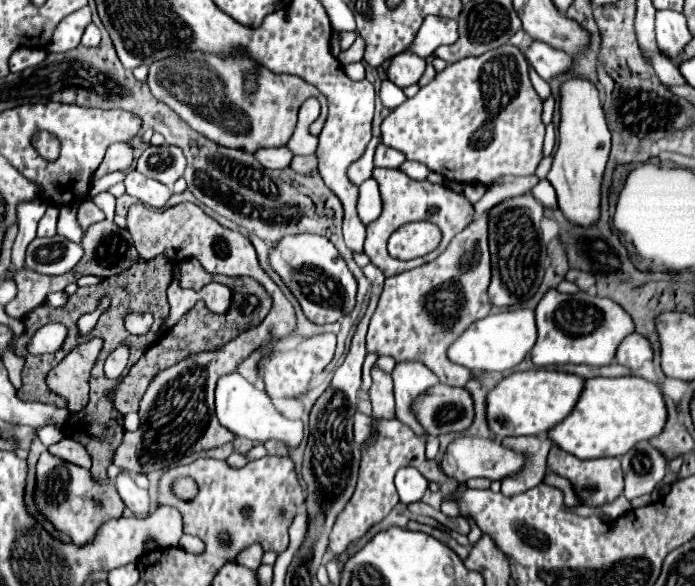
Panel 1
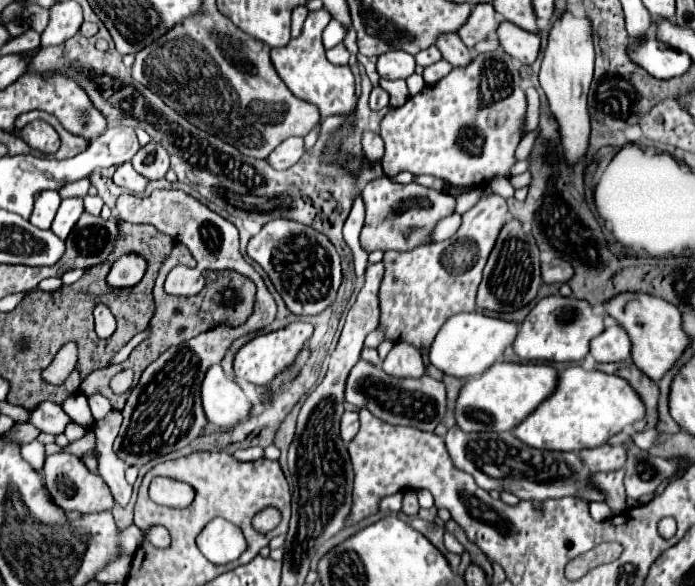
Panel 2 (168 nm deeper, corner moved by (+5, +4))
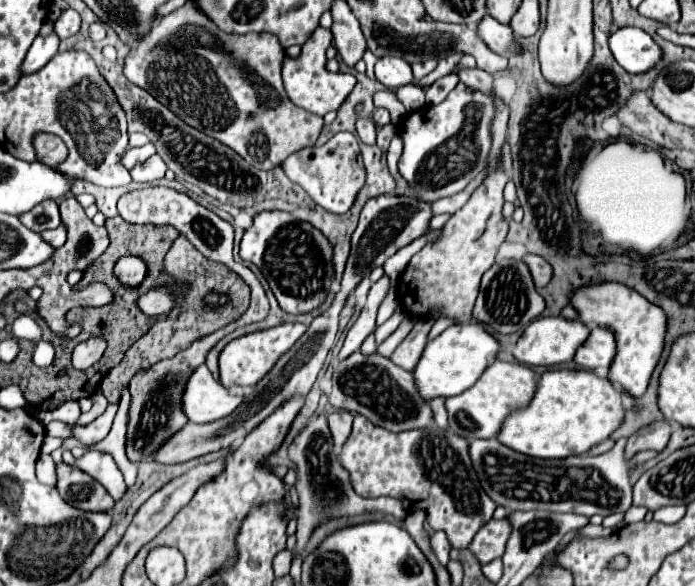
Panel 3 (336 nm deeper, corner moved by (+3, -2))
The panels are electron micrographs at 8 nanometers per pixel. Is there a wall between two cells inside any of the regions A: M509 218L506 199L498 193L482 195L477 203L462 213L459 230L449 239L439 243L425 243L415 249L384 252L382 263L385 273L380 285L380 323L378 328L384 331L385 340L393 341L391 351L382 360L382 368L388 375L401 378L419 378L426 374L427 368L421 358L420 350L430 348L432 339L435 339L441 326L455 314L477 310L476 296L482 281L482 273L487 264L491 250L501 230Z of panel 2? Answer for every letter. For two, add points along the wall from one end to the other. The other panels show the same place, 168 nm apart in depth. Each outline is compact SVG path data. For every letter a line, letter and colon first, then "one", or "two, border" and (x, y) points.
A: two, border (393, 344), (399, 341), (410, 342), (419, 350)

